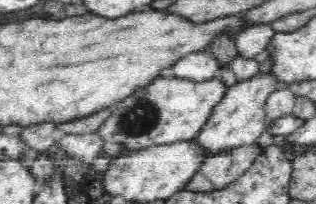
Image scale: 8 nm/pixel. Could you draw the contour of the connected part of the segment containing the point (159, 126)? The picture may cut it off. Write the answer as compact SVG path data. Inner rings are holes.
M219 74L202 82L177 77L156 78L150 86L115 104L112 114L96 131L102 137L100 154L114 160L129 151L178 142L179 139L194 139L205 128L210 114L228 91Z

